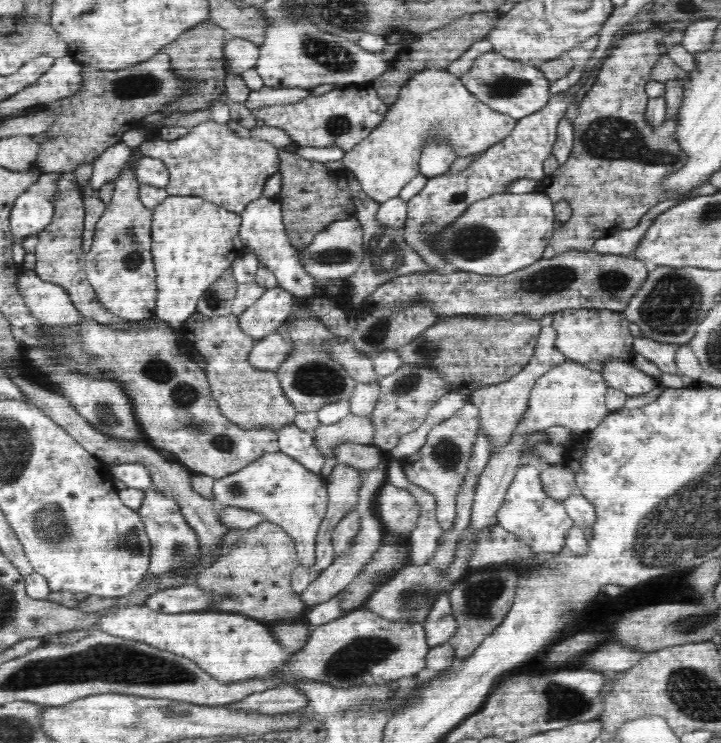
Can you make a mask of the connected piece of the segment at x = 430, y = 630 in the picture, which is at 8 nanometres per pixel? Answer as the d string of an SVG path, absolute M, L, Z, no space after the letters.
M440 593L436 597L423 625L430 648L445 644L450 638L454 638L458 625L453 615L449 593Z

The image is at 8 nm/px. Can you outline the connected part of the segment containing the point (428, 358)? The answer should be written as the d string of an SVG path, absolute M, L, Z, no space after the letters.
M525 314L509 319L453 316L433 324L395 351L403 364L433 368L447 380L452 391L470 396L482 386L498 384L518 374L533 355L540 331L538 321Z

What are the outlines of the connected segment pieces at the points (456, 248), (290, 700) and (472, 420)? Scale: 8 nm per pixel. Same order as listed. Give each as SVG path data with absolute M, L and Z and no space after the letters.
M540 190L524 195L498 193L474 201L435 240L435 250L456 271L504 276L543 258L553 233L554 203Z
M290 685L255 692L242 700L227 704L232 710L258 714L285 714L310 706L303 692Z
M468 402L450 418L443 420L428 432L426 444L420 450L404 459L399 459L405 477L416 486L423 488L436 499L436 517L442 530L454 528L456 501L466 473L472 447L480 430L480 413L476 405Z

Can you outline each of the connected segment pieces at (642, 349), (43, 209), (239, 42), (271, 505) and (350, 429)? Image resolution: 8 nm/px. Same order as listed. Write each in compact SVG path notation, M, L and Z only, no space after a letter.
M640 336L633 338L632 348L647 360L654 362L662 372L682 376L675 366L675 352L678 345L660 343L656 342L656 340Z
M59 172L53 173L41 173L37 181L31 184L29 189L26 189L18 198L15 200L14 206L10 211L10 230L13 234L13 259L20 266L24 260L24 251L22 247L22 240L28 238L28 236L37 236L39 232L42 232L54 216L54 198L58 196L58 178L60 178Z
M228 37L223 47L223 61L228 73L241 75L248 68L256 67L259 46L244 38Z
M278 451L266 453L242 470L215 479L212 493L218 510L224 507L247 509L260 514L267 522L280 526L294 542L299 565L310 569L311 574L318 575L315 570L315 546L329 501L326 476L316 475L295 458Z
M349 413L334 424L320 423L312 435L326 462L333 463L333 450L343 442L370 445L374 436L374 423L370 417Z

